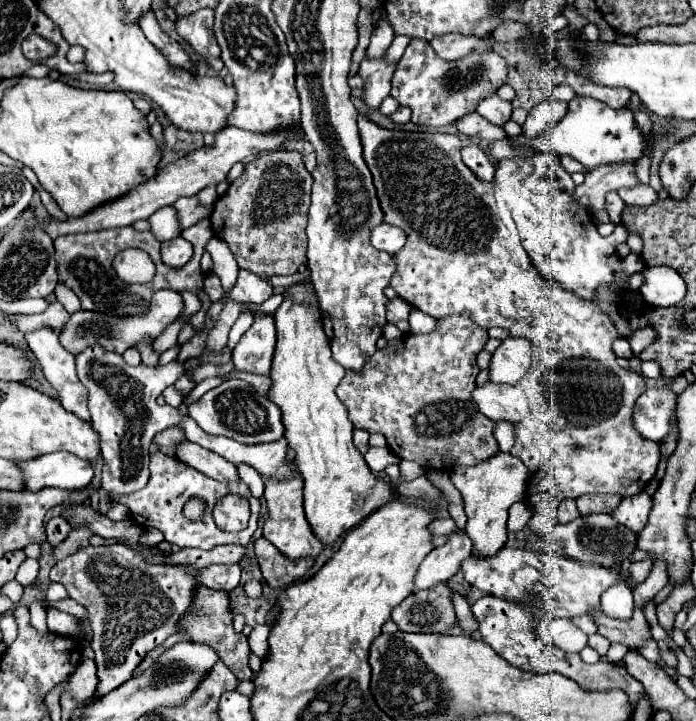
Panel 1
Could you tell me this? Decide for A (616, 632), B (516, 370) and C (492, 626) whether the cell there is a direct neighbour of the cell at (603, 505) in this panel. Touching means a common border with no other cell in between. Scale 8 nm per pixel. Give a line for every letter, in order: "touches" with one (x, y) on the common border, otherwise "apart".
A: apart
B: apart
C: apart

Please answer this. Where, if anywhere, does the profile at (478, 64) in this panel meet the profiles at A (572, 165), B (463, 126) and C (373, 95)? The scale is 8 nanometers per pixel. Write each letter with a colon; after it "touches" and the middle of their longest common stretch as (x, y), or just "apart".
A: apart
B: touches (465, 115)
C: touches (392, 78)

